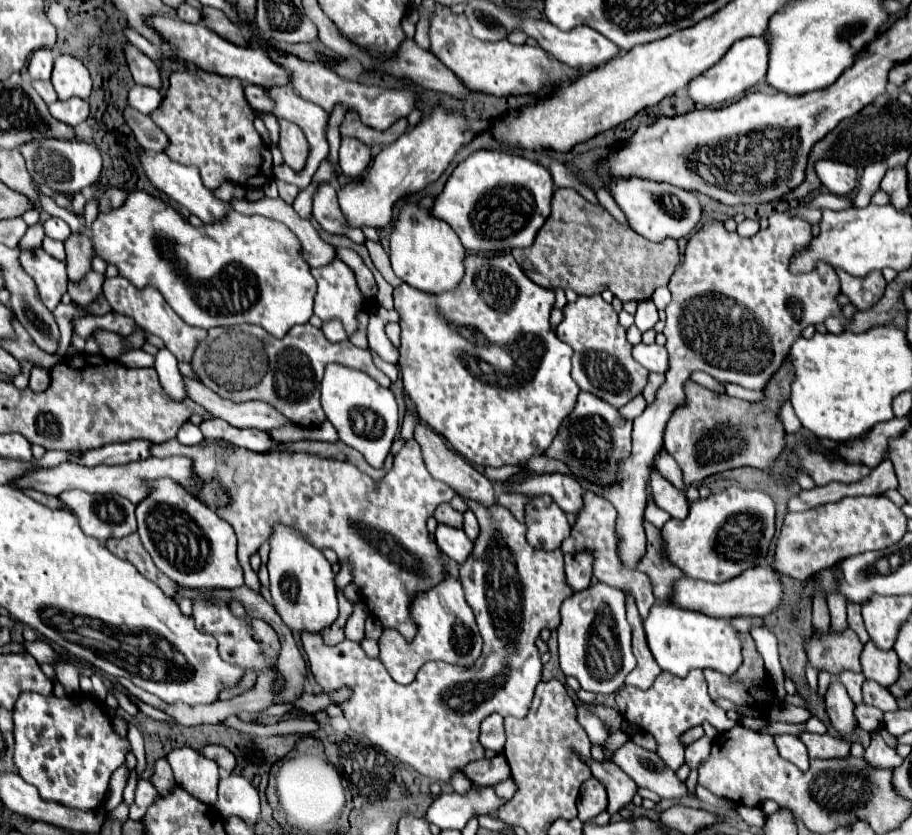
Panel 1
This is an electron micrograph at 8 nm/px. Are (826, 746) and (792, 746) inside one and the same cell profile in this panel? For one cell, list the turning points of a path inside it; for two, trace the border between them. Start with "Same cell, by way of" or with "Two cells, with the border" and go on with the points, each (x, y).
Two cells, with the border (799, 737), (803, 741), (803, 744), (806, 745), (807, 752), (809, 753), (811, 759)

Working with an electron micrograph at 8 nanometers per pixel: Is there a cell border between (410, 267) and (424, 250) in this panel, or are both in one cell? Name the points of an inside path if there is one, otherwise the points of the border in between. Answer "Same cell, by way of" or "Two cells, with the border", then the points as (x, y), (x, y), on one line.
Same cell, by way of (417, 258)

